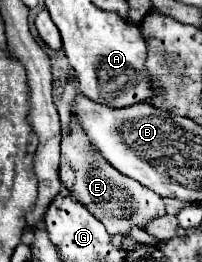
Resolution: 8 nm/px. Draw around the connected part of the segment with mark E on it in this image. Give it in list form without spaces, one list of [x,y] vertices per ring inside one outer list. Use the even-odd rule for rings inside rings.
[[[72,120],[70,130],[70,136],[62,138],[60,180],[78,198],[78,202],[84,204],[88,212],[94,214],[106,226],[108,234],[126,234],[132,226],[142,228],[148,220],[166,214],[162,198],[146,186],[142,186],[140,182],[134,182],[132,178],[118,174],[118,170],[114,170],[90,146],[90,142],[86,142],[86,136],[82,136],[82,130],[78,130],[78,122]]]

